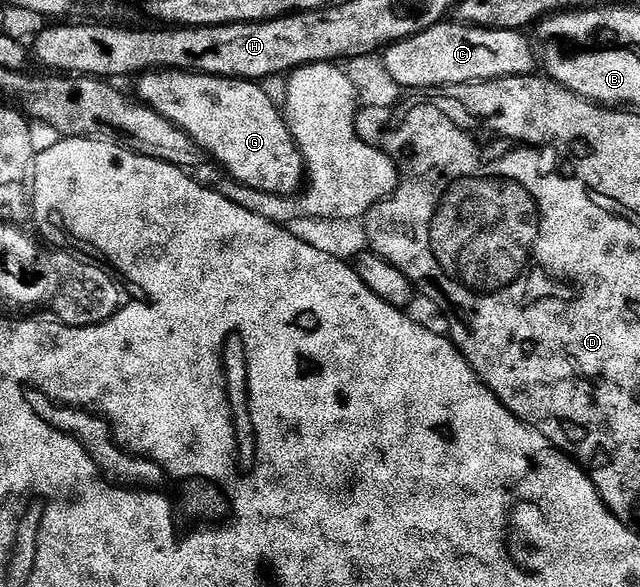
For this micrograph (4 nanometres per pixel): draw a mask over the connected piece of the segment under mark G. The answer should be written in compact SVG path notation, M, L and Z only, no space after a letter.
M179 68L168 69L165 73L142 74L139 100L172 121L192 140L197 150L207 153L209 158L212 158L232 179L259 187L279 186L284 181L283 177L291 171L292 164L297 164L298 150L283 112L278 108L277 102L276 105L272 102L271 95L260 86L263 84L252 79L225 77L219 73Z

